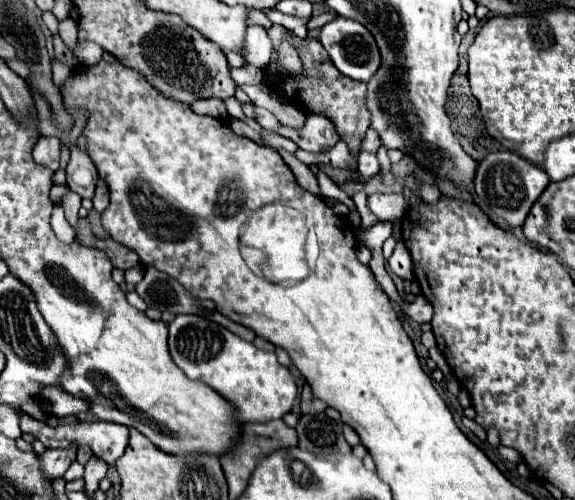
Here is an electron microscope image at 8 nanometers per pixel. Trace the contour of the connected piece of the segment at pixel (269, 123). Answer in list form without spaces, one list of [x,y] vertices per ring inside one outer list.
[[[254,106],[254,110],[256,110],[258,124],[260,124],[262,128],[266,128],[266,130],[274,130],[274,132],[276,132],[276,128],[282,128],[280,120],[278,120],[272,112],[268,112],[268,110],[264,110],[264,108],[256,108],[256,106]]]

